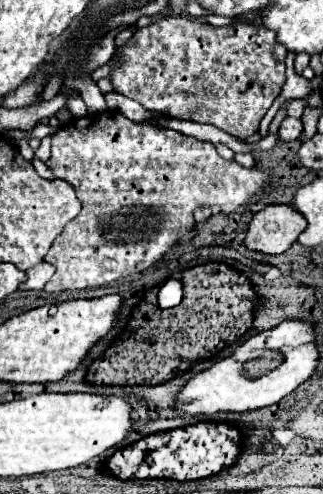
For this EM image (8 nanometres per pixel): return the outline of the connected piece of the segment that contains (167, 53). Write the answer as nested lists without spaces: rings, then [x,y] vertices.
[[[162,16],[150,26],[134,32],[132,42],[120,50],[120,66],[110,72],[114,92],[140,102],[146,110],[158,112],[168,118],[192,120],[200,124],[212,124],[220,130],[246,140],[258,132],[260,120],[282,92],[286,82],[286,54],[284,46],[276,42],[272,30],[256,30],[256,26],[222,26],[202,24],[196,18],[186,16]]]

